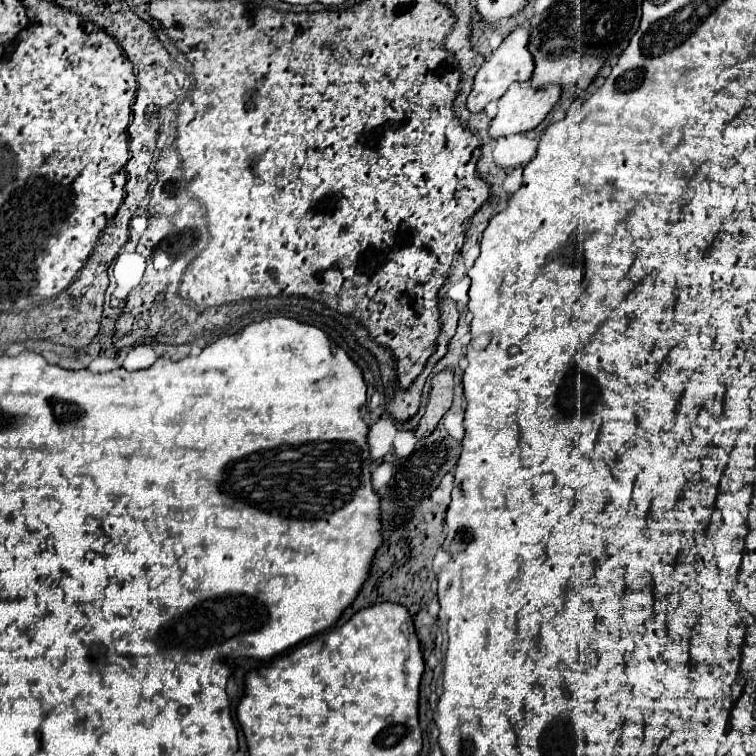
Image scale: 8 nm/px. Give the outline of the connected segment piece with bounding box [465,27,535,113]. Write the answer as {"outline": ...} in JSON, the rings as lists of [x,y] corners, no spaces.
{"outline":[[[517,27],[503,43],[501,47],[493,53],[493,57],[489,61],[483,63],[483,67],[477,71],[475,75],[475,83],[473,83],[473,89],[467,97],[467,109],[471,113],[481,113],[485,109],[487,103],[499,99],[501,95],[505,95],[505,91],[509,89],[511,83],[521,83],[521,81],[527,81],[533,73],[533,59],[531,59],[531,53],[527,49],[527,39],[529,39],[529,31],[523,29],[523,27]]]}

